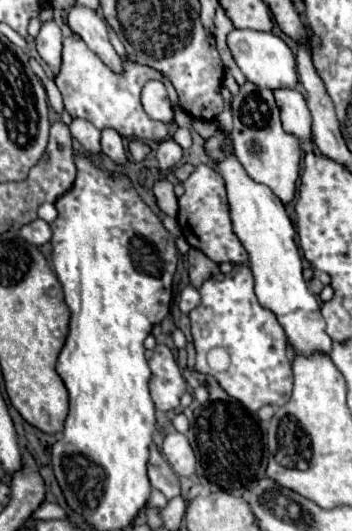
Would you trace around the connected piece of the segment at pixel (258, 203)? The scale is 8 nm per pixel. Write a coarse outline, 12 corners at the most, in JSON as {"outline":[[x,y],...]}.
{"outline":[[221,151],[235,235],[255,295],[295,353],[329,353],[317,297],[301,275],[283,203]]}

